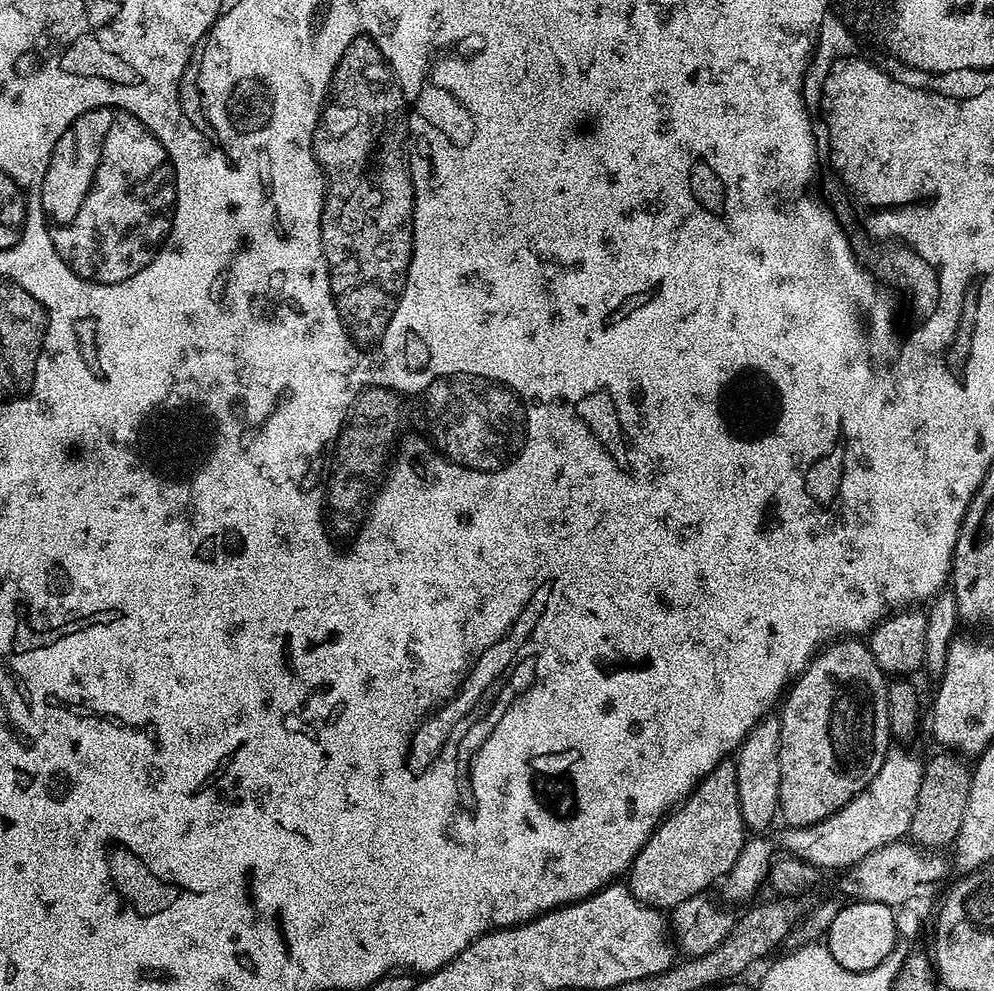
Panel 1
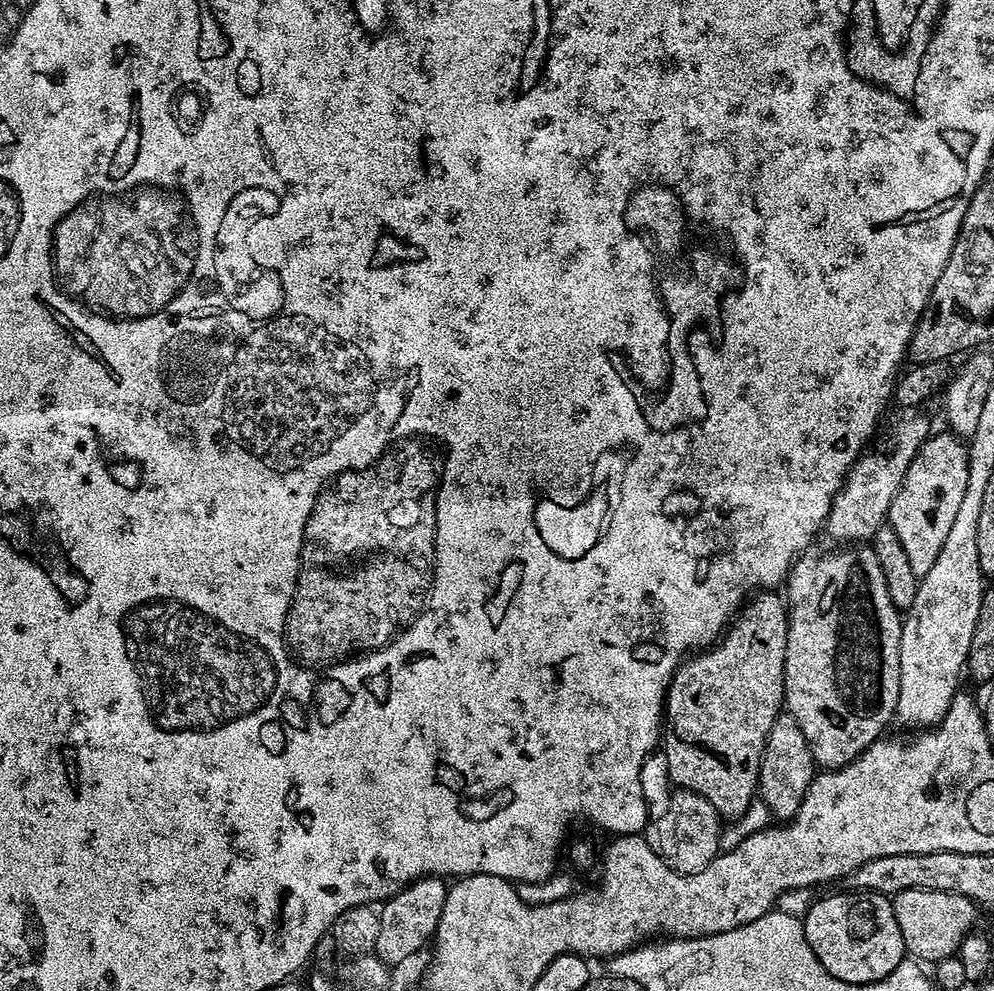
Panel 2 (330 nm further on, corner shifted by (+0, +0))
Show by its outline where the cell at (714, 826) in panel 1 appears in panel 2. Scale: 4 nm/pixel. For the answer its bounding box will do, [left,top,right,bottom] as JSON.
[662,590,788,818]

